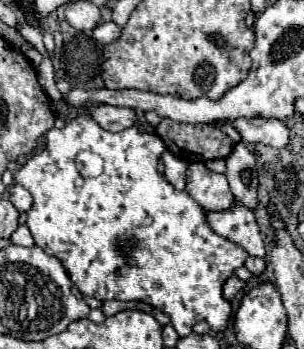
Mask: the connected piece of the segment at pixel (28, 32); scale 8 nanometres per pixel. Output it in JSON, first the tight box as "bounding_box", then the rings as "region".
{"bounding_box":[21,25,47,55],"region":[[[21,25],[21,35],[23,35],[29,43],[33,43],[39,53],[43,53],[43,55],[47,53],[47,51],[45,51],[45,45],[43,45],[43,29],[41,29],[41,27]]]}

